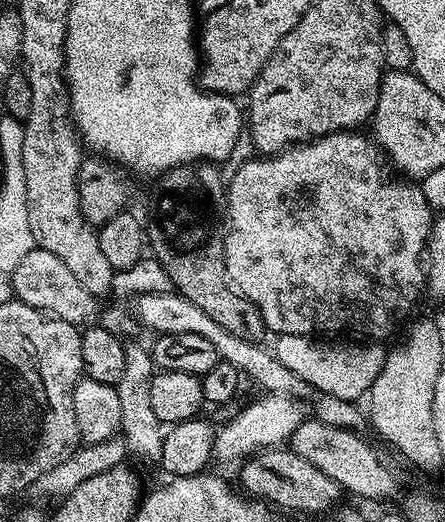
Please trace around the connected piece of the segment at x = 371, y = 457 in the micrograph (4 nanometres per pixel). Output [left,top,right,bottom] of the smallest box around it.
[290,418,400,500]

